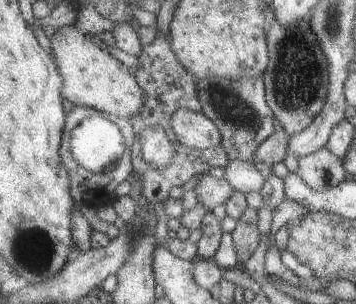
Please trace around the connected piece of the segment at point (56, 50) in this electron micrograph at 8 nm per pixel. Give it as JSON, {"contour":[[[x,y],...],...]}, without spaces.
{"contour":[[[73,25],[56,29],[51,42],[51,52],[65,78],[65,99],[75,106],[89,106],[95,108],[98,113],[130,121],[134,115],[143,111],[146,101],[145,89],[139,85],[139,79],[133,75],[129,65],[101,49],[90,36]]]}

